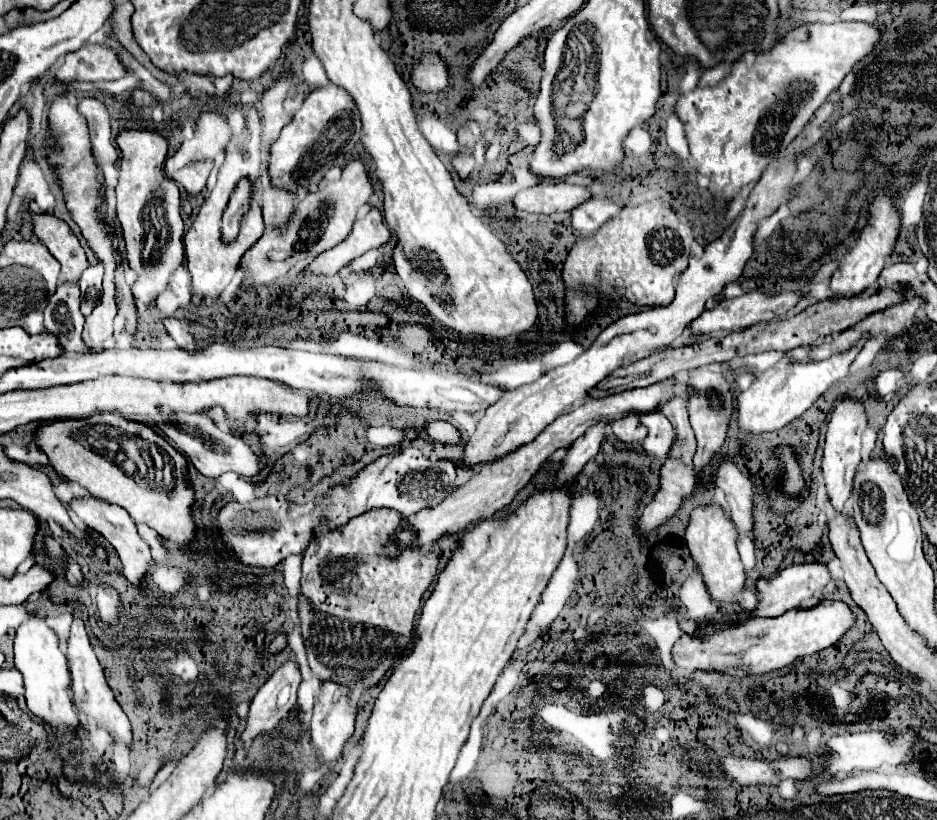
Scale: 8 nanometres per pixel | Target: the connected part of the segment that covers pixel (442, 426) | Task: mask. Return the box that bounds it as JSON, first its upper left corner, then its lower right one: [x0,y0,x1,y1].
[423,420,461,444]

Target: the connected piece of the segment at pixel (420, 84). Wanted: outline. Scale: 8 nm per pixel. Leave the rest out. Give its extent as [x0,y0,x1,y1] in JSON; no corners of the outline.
[413,54,447,90]

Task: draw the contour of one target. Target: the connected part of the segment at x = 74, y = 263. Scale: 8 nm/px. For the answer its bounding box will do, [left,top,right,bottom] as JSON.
[31,214,87,280]

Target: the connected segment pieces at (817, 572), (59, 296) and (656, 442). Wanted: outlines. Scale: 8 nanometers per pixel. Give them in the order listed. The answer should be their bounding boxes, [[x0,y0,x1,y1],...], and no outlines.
[[755,562,831,616],[45,282,85,352],[639,410,675,460]]

